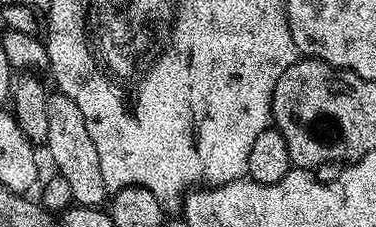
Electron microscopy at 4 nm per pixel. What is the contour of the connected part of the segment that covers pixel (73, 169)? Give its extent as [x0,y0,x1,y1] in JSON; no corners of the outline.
[43,91,110,206]

